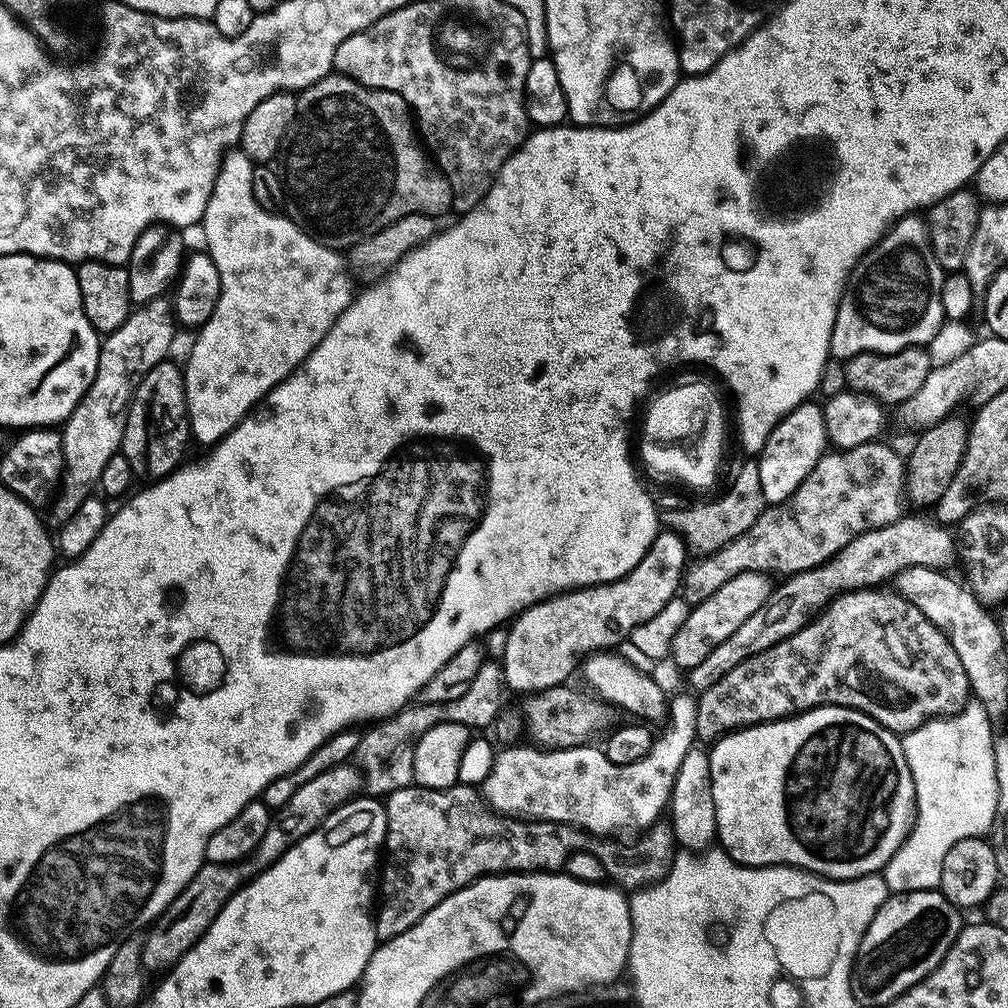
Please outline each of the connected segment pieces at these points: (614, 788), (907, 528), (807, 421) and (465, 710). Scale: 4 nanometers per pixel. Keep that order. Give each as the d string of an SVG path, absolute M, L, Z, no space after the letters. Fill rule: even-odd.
M684 694L669 699L666 715L669 722L664 733L653 739L646 758L638 758L638 762L610 762L600 746L547 750L540 746L501 747L482 785L484 803L501 816L569 824L585 834L643 833L665 815L671 798L668 788L673 787L678 768L698 738L697 699Z
M905 514L892 524L882 528L875 528L870 532L862 533L854 538L836 556L818 564L808 566L797 576L792 576L784 585L777 587L769 596L767 602L724 644L718 644L706 658L706 662L700 664L700 672L704 672L704 680L708 680L710 686L718 682L718 678L726 678L738 662L746 662L754 654L762 654L762 650L770 650L778 642L790 638L798 630L808 625L808 621L822 612L841 592L852 592L858 588L871 588L883 585L884 580L899 577L902 566L907 568L918 567L938 568L944 570L944 562L950 562L950 554L958 554L958 546L950 546L950 538L938 526L932 526L931 515L911 516ZM805 571L805 572L804 572Z
M812 403L799 404L793 412L781 416L770 438L766 438L766 446L758 453L756 465L762 481L765 505L780 504L790 498L790 494L794 494L794 490L802 486L806 474L810 474L810 470L818 466L820 457L826 451L829 438L824 425L824 410L819 403Z
M492 658L485 659L478 674L468 683L466 694L462 698L454 698L454 702L445 704L413 703L405 706L393 716L386 716L383 720L373 723L367 733L361 735L360 744L356 747L354 757L365 777L366 788L373 797L386 798L394 790L413 787L414 784L414 750L418 738L426 734L439 724L445 722L458 722L470 730L495 725L501 715L500 703L504 700L506 685L504 682L504 669Z

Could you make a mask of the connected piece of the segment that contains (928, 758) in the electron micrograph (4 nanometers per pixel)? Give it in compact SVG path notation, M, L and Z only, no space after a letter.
M969 702L955 714L941 716L929 720L921 728L905 732L902 736L904 757L910 766L910 774L916 790L914 808L914 823L908 837L898 846L896 853L891 856L882 869L884 884L889 893L926 892L940 887L942 878L942 862L950 850L964 838L987 837L989 826L996 817L998 806L998 778L996 777L996 749L990 713L979 702Z

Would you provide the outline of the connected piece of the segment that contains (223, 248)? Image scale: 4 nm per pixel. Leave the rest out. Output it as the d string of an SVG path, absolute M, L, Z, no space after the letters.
M232 150L225 155L224 161L220 164L220 172L214 182L214 190L210 194L210 202L206 202L206 210L202 221L204 240L208 243L206 245L208 257L212 259L214 266L218 266L220 293L218 294L218 302L214 306L214 314L210 314L210 318L205 324L199 325L197 332L200 333L197 334L196 341L192 344L192 353L189 354L188 361L183 361L182 371L184 374L184 389L186 390L190 436L195 443L197 440L200 444L208 444L207 446L215 446L224 436L230 434L230 430L234 430L234 426L241 424L248 417L248 413L259 405L270 390L277 388L291 372L296 371L309 354L322 342L322 338L326 338L326 334L334 326L336 319L351 306L354 299L354 291L352 292L354 276L346 263L345 257L343 260L340 257L343 255L337 249L327 248L325 244L320 244L314 237L303 232L300 225L287 215L284 215L285 217L279 216L281 214L279 211L263 208L258 202L258 198L254 198L253 167L254 161L242 150Z

